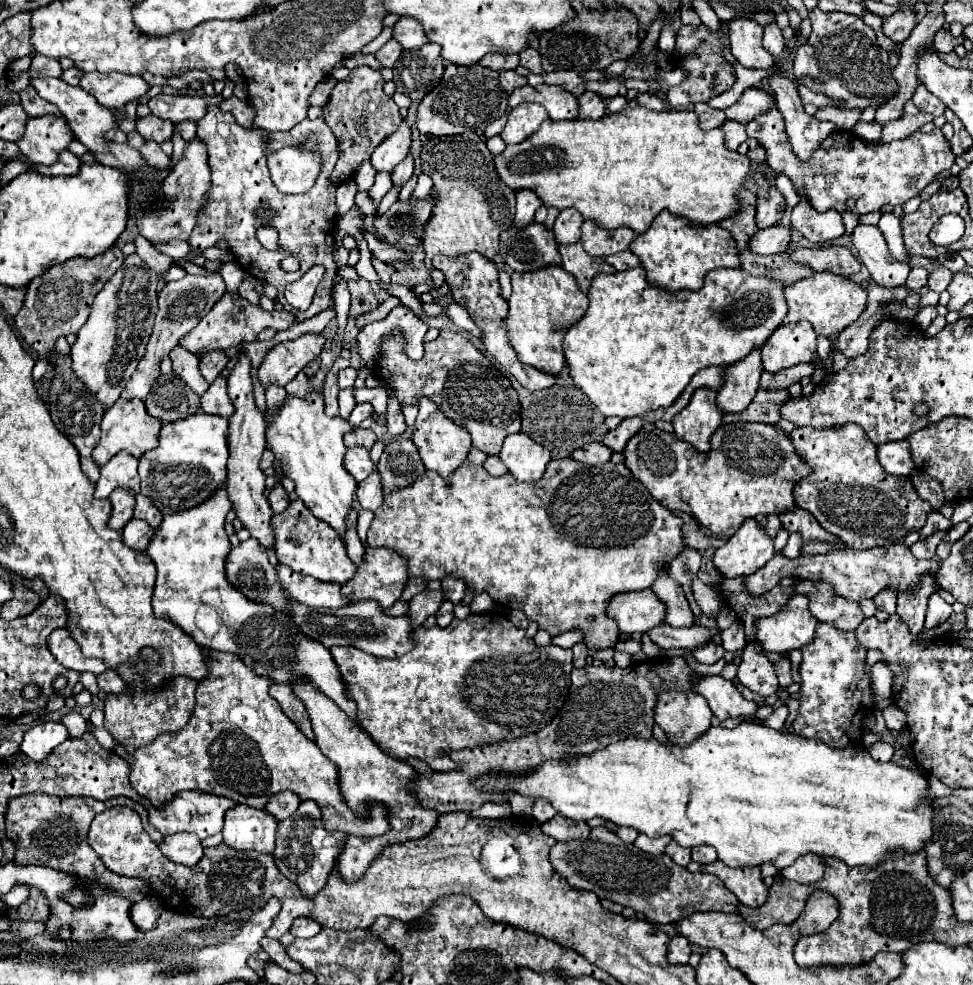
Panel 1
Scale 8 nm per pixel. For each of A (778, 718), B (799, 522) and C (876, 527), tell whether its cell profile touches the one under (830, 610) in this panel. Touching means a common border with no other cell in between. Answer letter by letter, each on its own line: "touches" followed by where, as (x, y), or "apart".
A: apart
B: apart
C: apart

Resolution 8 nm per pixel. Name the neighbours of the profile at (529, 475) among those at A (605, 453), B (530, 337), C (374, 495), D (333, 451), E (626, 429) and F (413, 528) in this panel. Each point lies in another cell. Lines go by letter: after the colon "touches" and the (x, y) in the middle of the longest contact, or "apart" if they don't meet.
A: apart
B: apart
C: apart
D: apart
E: apart
F: touches (531, 482)

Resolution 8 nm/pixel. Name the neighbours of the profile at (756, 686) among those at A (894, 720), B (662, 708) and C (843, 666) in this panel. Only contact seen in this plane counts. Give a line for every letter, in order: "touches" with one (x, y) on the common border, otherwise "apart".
A: apart
B: apart
C: apart

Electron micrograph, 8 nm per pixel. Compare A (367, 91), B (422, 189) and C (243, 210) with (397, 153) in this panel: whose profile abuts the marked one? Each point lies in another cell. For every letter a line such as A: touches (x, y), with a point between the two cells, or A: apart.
A: touches (385, 138)
B: apart
C: apart

